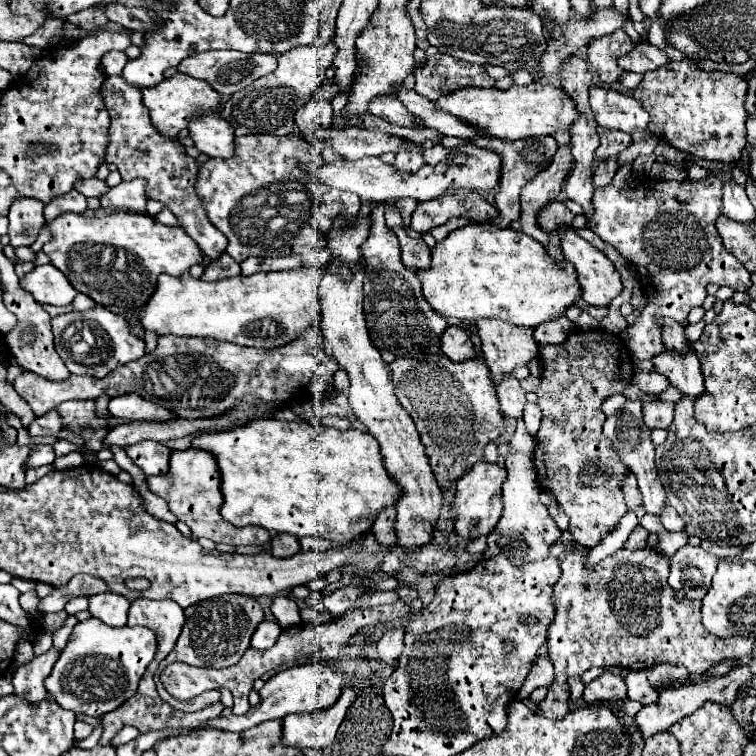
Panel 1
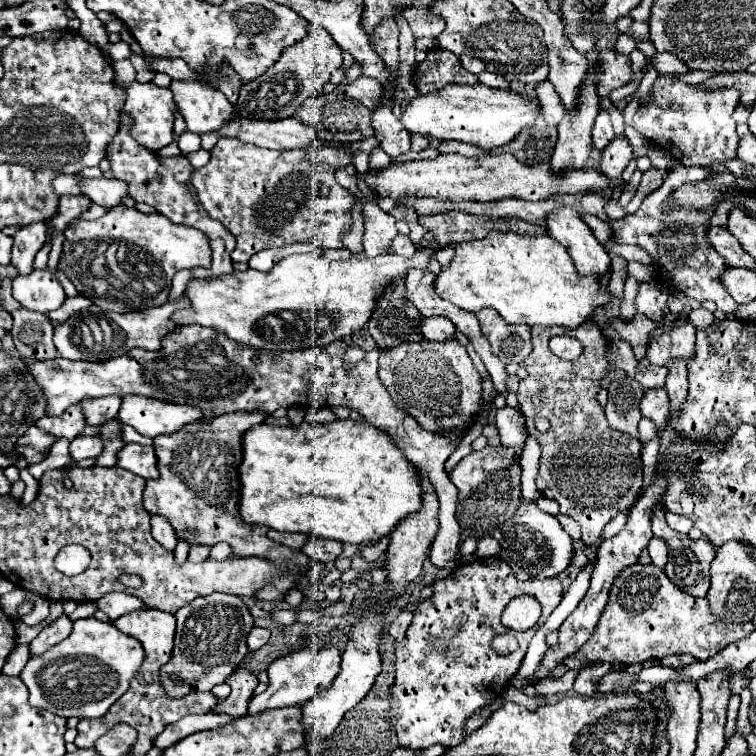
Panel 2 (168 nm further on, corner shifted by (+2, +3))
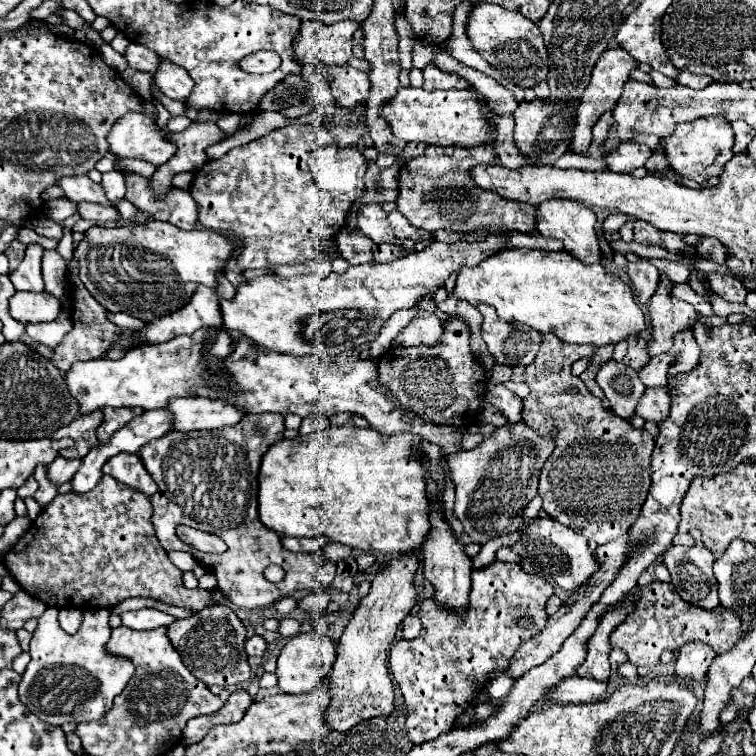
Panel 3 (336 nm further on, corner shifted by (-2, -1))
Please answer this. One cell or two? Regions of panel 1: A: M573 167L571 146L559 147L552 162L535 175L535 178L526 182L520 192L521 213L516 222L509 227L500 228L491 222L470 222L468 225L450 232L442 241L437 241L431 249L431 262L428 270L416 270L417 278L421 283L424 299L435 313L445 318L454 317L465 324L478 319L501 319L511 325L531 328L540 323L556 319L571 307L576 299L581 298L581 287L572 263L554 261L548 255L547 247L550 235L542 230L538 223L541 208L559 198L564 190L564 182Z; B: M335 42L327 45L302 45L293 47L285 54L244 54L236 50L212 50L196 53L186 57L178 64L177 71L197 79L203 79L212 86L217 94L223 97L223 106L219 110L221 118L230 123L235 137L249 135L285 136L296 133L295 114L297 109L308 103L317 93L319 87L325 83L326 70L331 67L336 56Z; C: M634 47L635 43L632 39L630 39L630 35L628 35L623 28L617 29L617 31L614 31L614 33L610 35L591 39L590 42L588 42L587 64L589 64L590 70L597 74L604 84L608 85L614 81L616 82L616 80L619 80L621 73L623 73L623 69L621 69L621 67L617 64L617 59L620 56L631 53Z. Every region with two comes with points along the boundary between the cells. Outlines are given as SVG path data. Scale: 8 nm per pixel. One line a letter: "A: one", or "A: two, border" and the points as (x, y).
A: two, border (508, 227), (521, 230), (546, 248)
B: two, border (279, 54), (274, 70), (254, 80), (249, 85), (236, 90), (224, 101)
C: one

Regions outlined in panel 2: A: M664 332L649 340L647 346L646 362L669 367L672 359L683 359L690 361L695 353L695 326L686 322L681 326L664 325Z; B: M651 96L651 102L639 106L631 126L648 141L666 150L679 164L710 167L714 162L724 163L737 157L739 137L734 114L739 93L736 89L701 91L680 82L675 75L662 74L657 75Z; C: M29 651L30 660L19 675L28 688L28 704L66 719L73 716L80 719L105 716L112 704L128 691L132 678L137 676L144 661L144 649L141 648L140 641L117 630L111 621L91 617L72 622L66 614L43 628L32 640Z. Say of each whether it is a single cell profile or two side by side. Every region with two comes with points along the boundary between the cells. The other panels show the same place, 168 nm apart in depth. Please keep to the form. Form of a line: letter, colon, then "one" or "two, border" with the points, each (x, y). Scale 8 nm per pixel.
A: one
B: one
C: two, border (73, 622), (71, 631), (66, 637), (54, 643), (46, 651), (31, 656)

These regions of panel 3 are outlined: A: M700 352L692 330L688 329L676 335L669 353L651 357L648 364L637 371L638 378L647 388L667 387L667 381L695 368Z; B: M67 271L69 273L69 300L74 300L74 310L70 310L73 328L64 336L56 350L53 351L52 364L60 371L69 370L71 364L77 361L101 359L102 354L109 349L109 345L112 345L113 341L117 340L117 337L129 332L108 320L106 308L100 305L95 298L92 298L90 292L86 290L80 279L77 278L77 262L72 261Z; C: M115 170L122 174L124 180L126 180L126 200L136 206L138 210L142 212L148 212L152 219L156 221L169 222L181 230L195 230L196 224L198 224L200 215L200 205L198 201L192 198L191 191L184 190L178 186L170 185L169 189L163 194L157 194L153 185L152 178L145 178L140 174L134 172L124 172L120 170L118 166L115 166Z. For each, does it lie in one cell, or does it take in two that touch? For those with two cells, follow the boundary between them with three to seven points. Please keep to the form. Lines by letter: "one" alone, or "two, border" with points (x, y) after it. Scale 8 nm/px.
A: two, border (670, 352), (672, 360), (666, 373), (667, 380)
B: one
C: one

